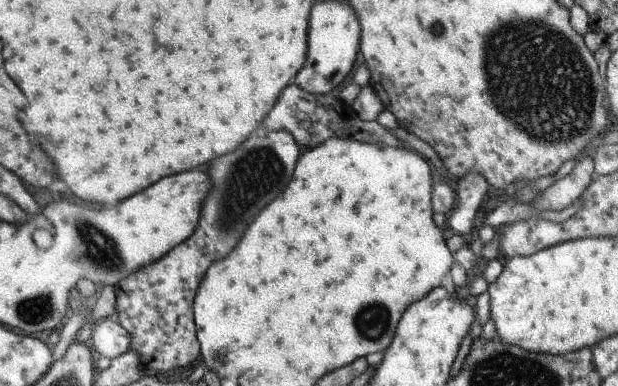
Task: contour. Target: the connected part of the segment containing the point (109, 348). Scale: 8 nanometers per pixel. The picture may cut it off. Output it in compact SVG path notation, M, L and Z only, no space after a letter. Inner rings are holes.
M115 318L102 319L93 323L88 321L86 330L92 336L90 345L101 356L112 360L129 350L129 334Z

